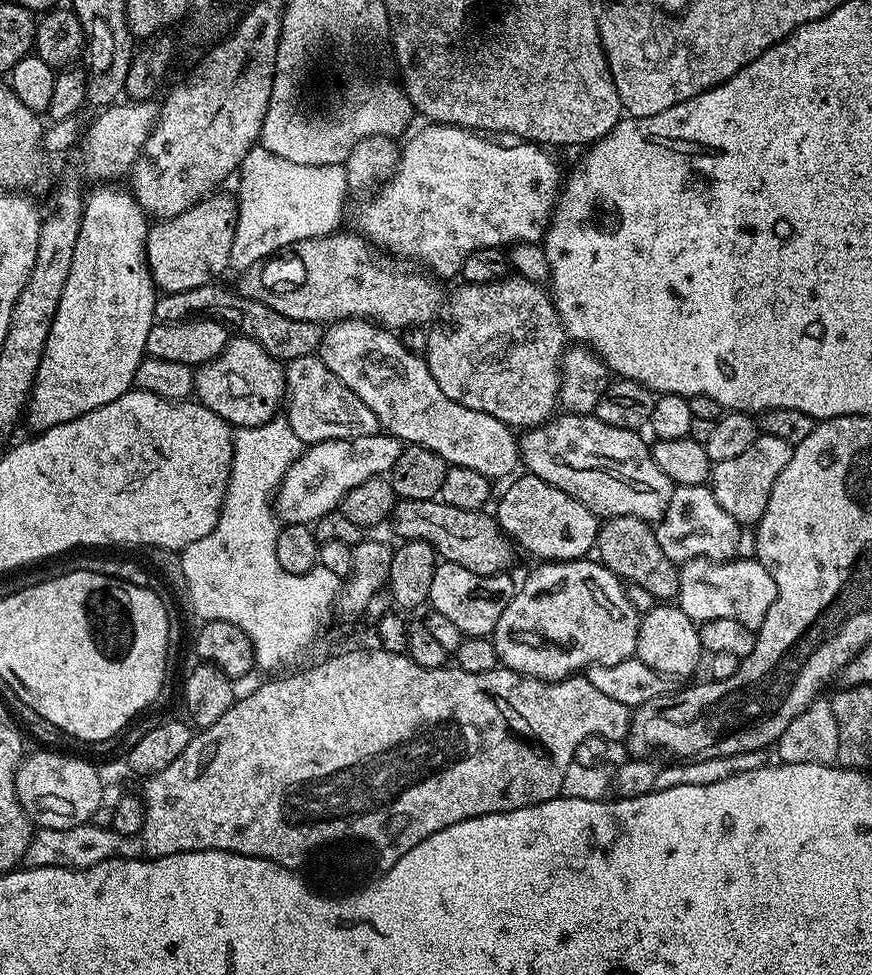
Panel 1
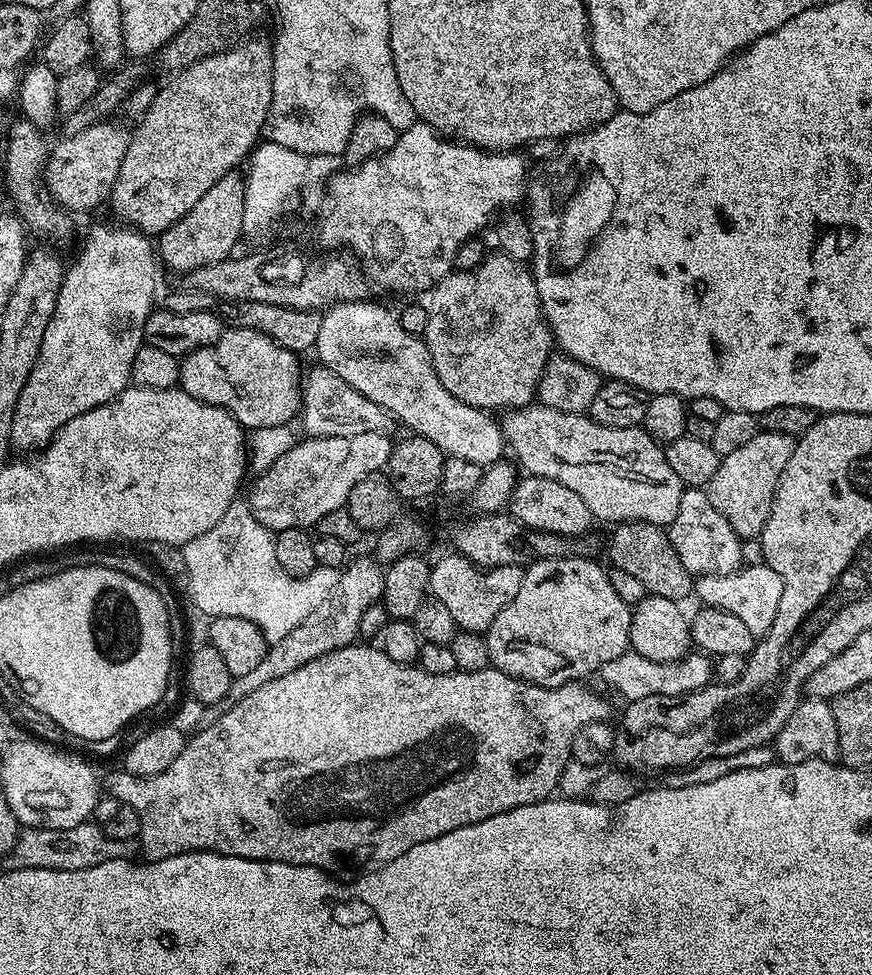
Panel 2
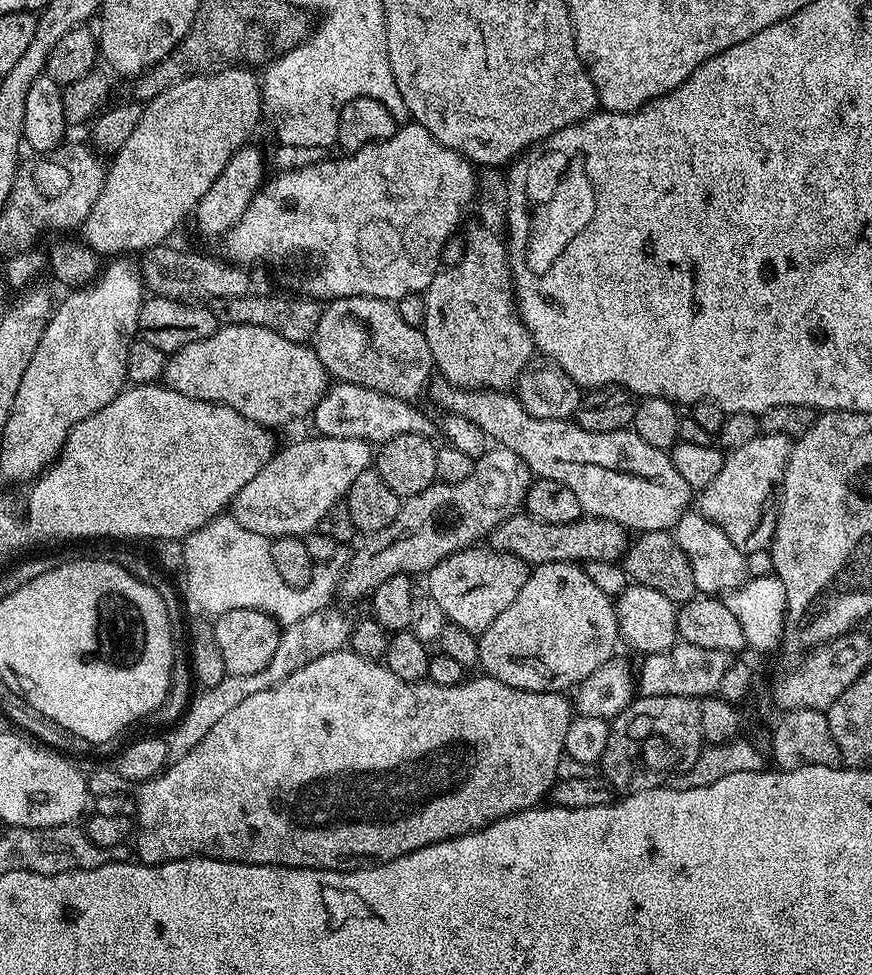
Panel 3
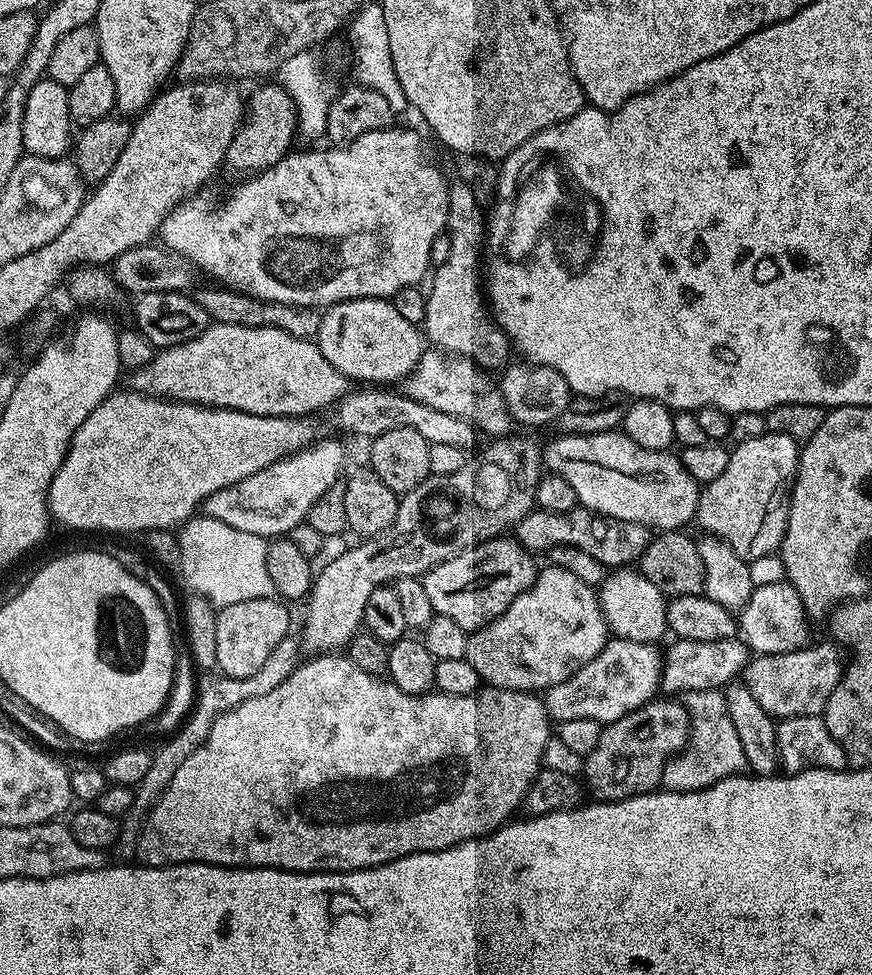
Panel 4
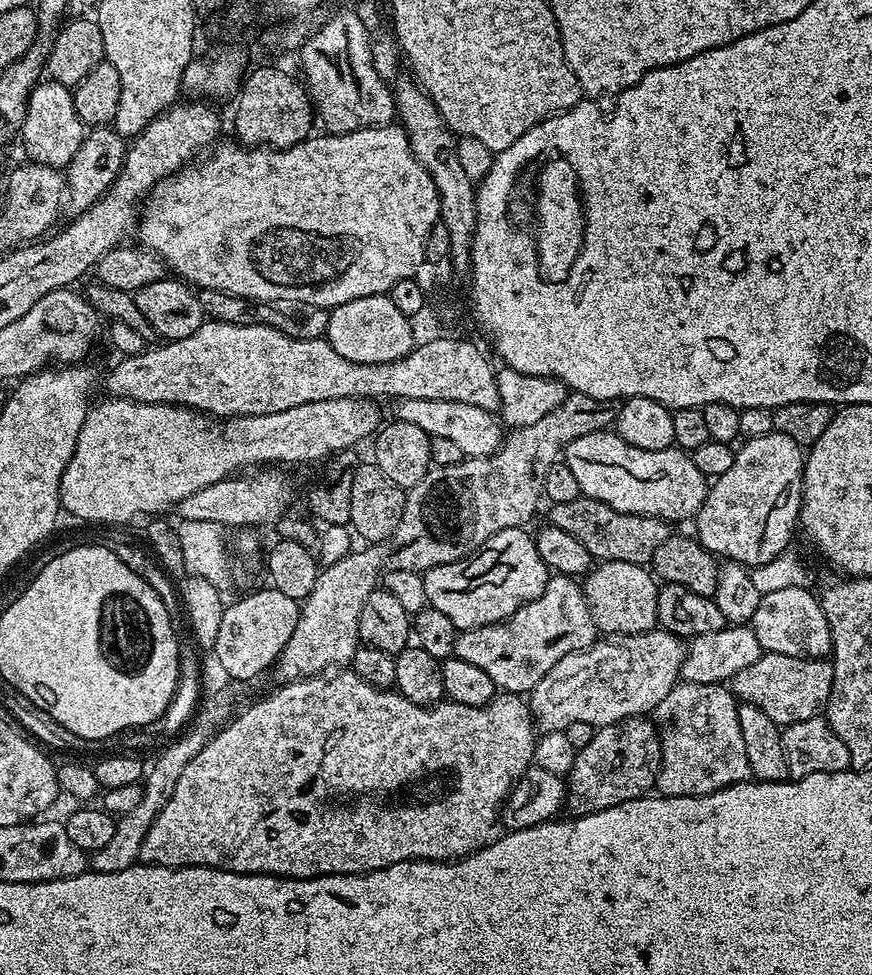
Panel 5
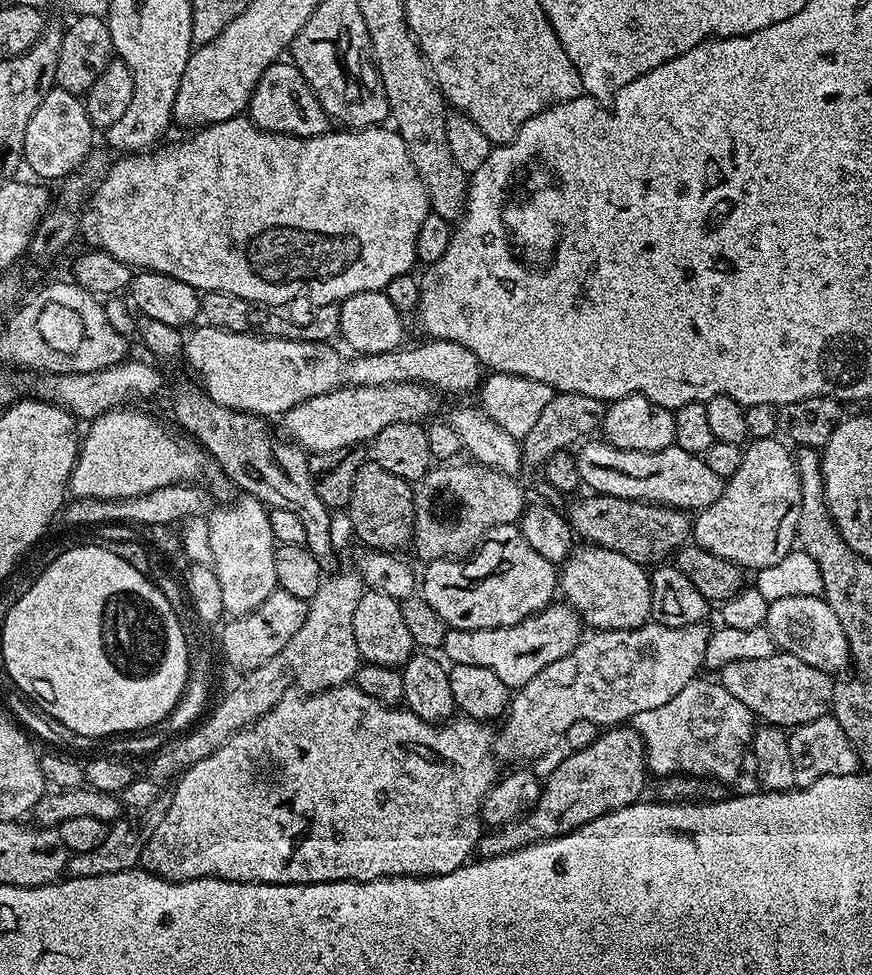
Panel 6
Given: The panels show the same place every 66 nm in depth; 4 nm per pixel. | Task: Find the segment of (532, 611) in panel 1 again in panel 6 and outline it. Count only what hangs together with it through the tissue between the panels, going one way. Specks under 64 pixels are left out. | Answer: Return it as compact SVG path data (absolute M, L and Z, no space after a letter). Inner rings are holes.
M553 602L509 628L448 628L442 645L443 659L462 666L482 666L482 670L491 670L497 678L502 678L509 690L517 690L530 682L544 667L574 651L582 639L580 628L582 621L573 608L564 602Z

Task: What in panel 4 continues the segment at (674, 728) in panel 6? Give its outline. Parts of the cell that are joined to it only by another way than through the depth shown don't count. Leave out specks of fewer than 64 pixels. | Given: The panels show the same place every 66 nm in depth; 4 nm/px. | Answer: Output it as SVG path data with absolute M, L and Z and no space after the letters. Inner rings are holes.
M690 691L683 695L682 703L692 724L689 746L679 756L669 760L663 770L661 787L668 792L697 792L726 777L743 775L749 769L746 754L743 753L742 742L739 741L738 732L730 720L723 691Z

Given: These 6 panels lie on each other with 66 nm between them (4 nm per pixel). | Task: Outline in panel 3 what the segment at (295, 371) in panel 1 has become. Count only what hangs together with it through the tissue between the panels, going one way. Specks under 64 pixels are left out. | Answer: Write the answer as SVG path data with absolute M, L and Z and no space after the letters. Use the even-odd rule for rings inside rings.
M336 382L320 399L312 415L311 423L316 423L316 432L334 438L358 438L367 440L372 446L385 444L398 434L418 434L428 436L432 424L424 412L416 409L415 403L370 390L366 386Z

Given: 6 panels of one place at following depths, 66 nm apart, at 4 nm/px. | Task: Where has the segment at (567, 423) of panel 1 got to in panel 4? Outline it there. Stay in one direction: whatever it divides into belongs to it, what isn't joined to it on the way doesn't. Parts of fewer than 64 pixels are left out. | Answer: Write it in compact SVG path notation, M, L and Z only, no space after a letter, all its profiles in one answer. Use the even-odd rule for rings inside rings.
M425 350L420 355L418 366L402 382L402 392L414 402L422 402L426 406L434 406L434 410L442 410L444 414L469 420L488 438L504 438L513 431L514 421L508 412L504 395L500 393L499 383L488 376L491 375L485 369L465 356ZM613 430L598 434L560 434L553 444L544 444L542 460L548 464L555 475L566 478L570 486L574 486L577 501L592 512L610 518L618 518L622 522L638 522L650 530L680 530L684 524L692 524L696 519L696 507L700 501L701 485L682 466L679 455L671 451L655 452L638 446L623 431Z

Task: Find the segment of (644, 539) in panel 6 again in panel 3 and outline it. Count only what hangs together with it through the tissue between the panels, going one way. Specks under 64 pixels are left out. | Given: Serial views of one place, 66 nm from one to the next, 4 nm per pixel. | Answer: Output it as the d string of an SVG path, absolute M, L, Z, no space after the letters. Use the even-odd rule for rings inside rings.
M527 514L506 518L490 534L490 544L497 552L509 552L535 566L546 562L610 562L623 557L630 536L618 522L597 516L581 515L580 519L565 524L542 522Z

